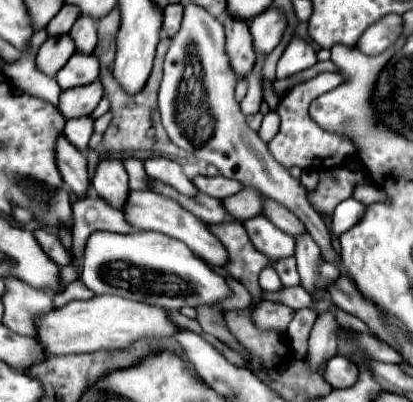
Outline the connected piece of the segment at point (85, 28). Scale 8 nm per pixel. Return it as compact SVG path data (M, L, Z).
M81 16L73 24L69 34L73 36L77 50L81 50L81 52L93 52L95 50L95 46L97 46L97 22L91 16Z

